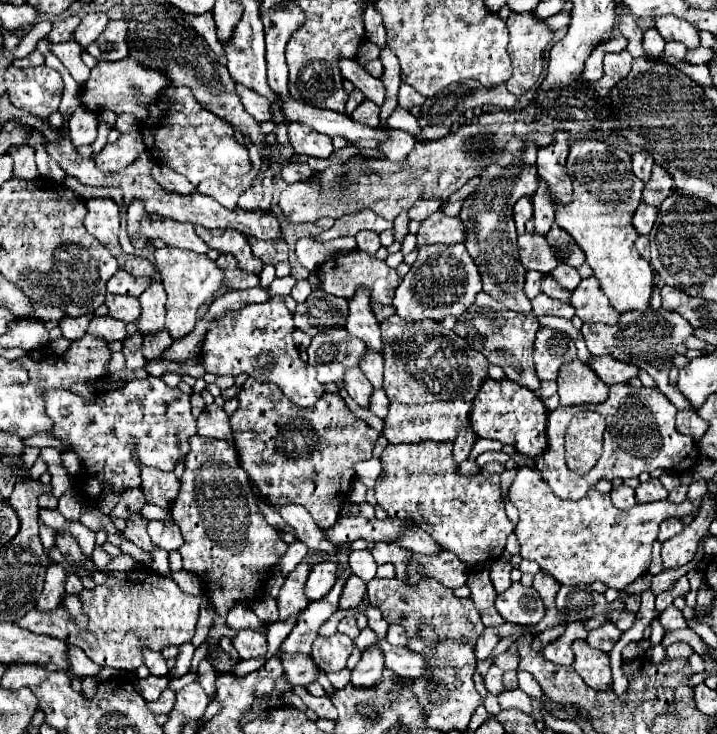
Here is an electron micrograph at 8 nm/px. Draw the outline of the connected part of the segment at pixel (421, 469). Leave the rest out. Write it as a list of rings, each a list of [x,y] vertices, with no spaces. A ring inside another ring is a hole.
[[[419,442],[419,444],[389,444],[383,454],[383,474],[377,478],[375,496],[377,504],[397,518],[409,518],[419,524],[433,540],[439,542],[443,550],[449,550],[465,562],[465,566],[483,566],[485,562],[495,562],[505,550],[505,540],[513,532],[513,524],[505,514],[505,504],[501,498],[499,476],[493,478],[461,478],[457,474],[457,464],[453,462],[453,444],[443,442]]]

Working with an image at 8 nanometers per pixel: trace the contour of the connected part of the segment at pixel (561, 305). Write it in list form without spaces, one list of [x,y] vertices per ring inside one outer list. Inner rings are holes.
[[[537,294],[533,300],[531,300],[531,306],[533,306],[533,314],[535,316],[561,316],[561,318],[567,318],[571,320],[575,316],[575,310],[571,304],[567,302],[557,302],[553,298],[549,298],[547,294]]]

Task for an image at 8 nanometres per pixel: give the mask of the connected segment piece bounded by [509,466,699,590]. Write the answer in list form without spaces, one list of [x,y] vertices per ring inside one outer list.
[[[519,468],[511,488],[509,500],[519,510],[519,524],[515,528],[521,544],[521,558],[535,560],[541,570],[551,574],[559,584],[591,584],[601,580],[609,588],[623,590],[637,576],[645,574],[651,562],[651,544],[663,520],[697,516],[699,508],[691,500],[673,504],[659,500],[651,504],[635,504],[631,510],[613,506],[609,494],[591,488],[581,500],[569,502],[553,494],[549,484],[541,478],[537,468]]]

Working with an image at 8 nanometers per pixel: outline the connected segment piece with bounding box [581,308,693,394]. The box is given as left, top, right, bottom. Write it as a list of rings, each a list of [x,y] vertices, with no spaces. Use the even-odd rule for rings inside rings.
[[[649,308],[645,312],[629,310],[629,312],[621,314],[621,318],[615,326],[583,324],[581,334],[583,334],[591,354],[595,354],[595,356],[609,354],[621,362],[641,366],[651,374],[651,378],[657,382],[661,392],[675,394],[677,388],[669,386],[669,370],[673,366],[673,356],[677,354],[677,346],[685,344],[685,340],[689,336],[693,336],[693,326],[689,326],[689,322],[685,318],[681,318],[681,314],[677,314],[677,312],[671,312],[665,308],[657,308],[657,310]]]

